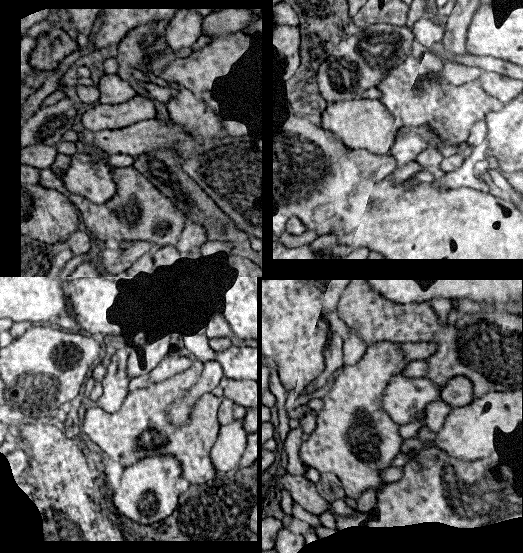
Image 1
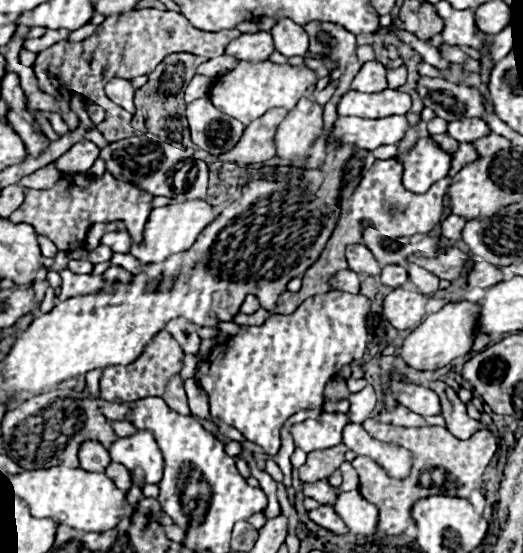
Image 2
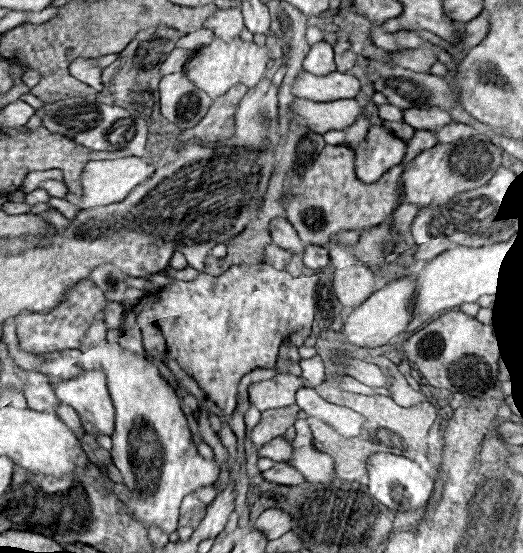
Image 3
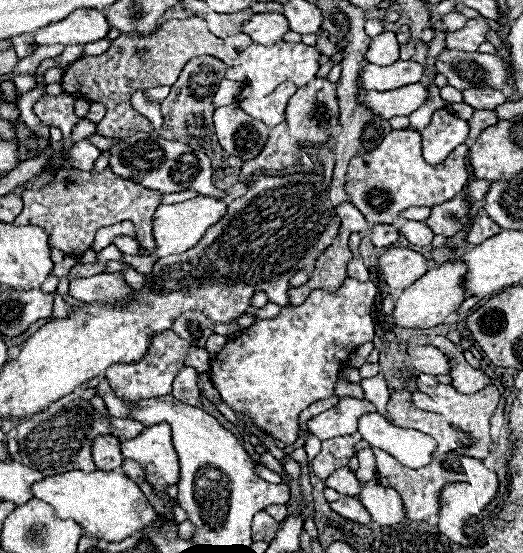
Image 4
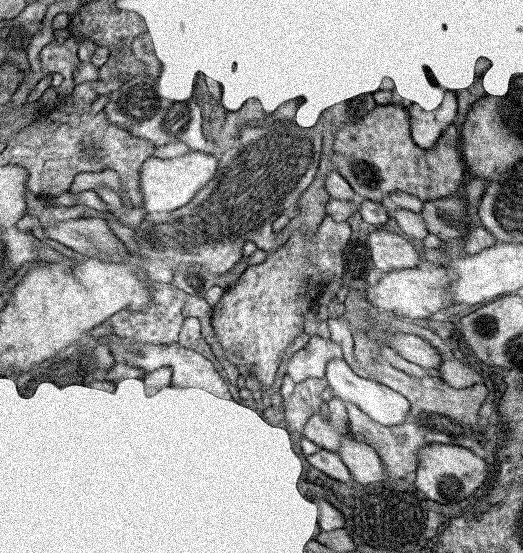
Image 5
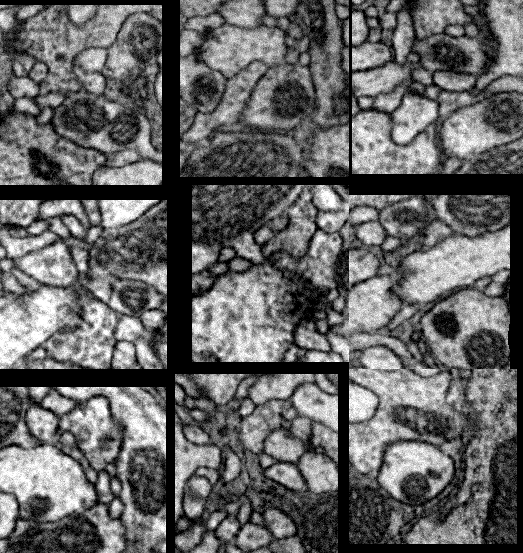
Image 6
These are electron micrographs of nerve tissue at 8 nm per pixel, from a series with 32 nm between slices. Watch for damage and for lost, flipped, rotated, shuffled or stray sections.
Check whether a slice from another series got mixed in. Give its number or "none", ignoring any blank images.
none

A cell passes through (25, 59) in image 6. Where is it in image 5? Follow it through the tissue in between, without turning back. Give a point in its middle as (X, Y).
(86, 49)

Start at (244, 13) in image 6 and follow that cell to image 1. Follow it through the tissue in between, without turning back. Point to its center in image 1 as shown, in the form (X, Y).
(227, 19)

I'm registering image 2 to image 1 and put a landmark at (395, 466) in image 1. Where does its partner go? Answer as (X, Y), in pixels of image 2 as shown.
(173, 526)

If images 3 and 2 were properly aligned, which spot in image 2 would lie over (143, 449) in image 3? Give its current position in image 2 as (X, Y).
(191, 489)

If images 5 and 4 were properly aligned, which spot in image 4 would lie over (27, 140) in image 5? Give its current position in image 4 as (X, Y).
(43, 198)

